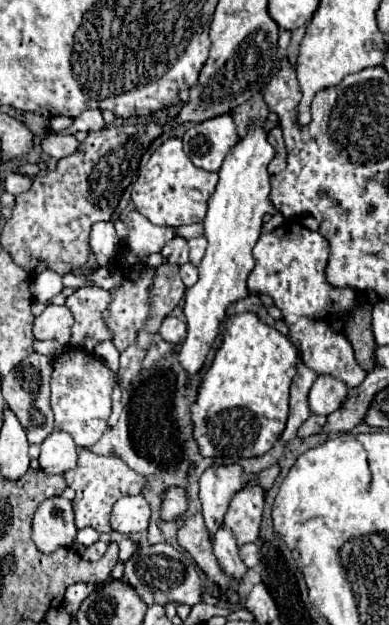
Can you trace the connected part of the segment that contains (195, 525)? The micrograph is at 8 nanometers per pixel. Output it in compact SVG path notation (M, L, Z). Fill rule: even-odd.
M201 513L189 515L183 521L183 525L177 529L177 541L195 559L195 563L205 571L205 575L209 575L221 589L229 589L233 585L233 581L221 573L215 561L213 545L209 541Z

